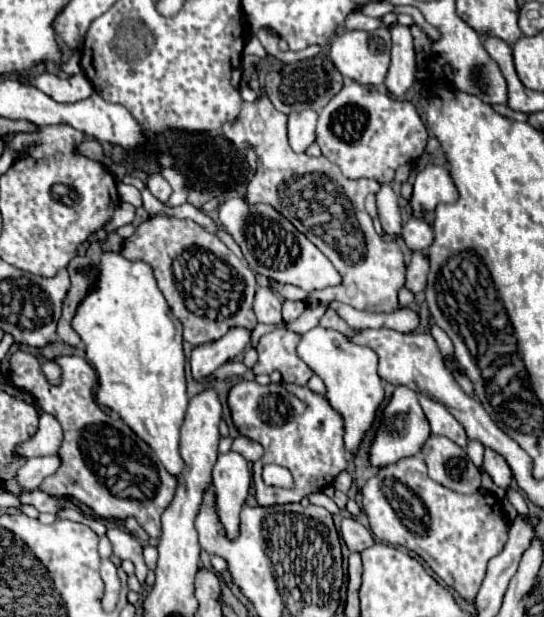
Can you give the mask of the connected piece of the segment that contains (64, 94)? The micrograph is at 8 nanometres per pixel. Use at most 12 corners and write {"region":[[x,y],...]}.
{"region":[[40,74],[24,84],[40,88],[60,104],[88,98],[86,76]]}

